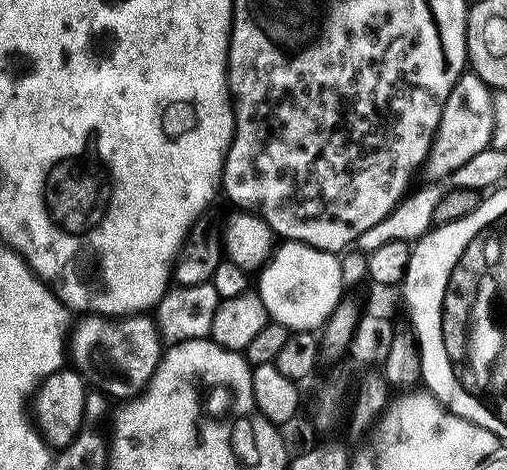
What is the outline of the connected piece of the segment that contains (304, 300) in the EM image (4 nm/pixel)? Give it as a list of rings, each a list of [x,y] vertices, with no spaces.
[[[284,241],[257,274],[257,293],[265,300],[268,315],[291,332],[318,331],[345,294],[343,266],[335,258],[338,257],[332,251],[318,250],[303,242]]]

